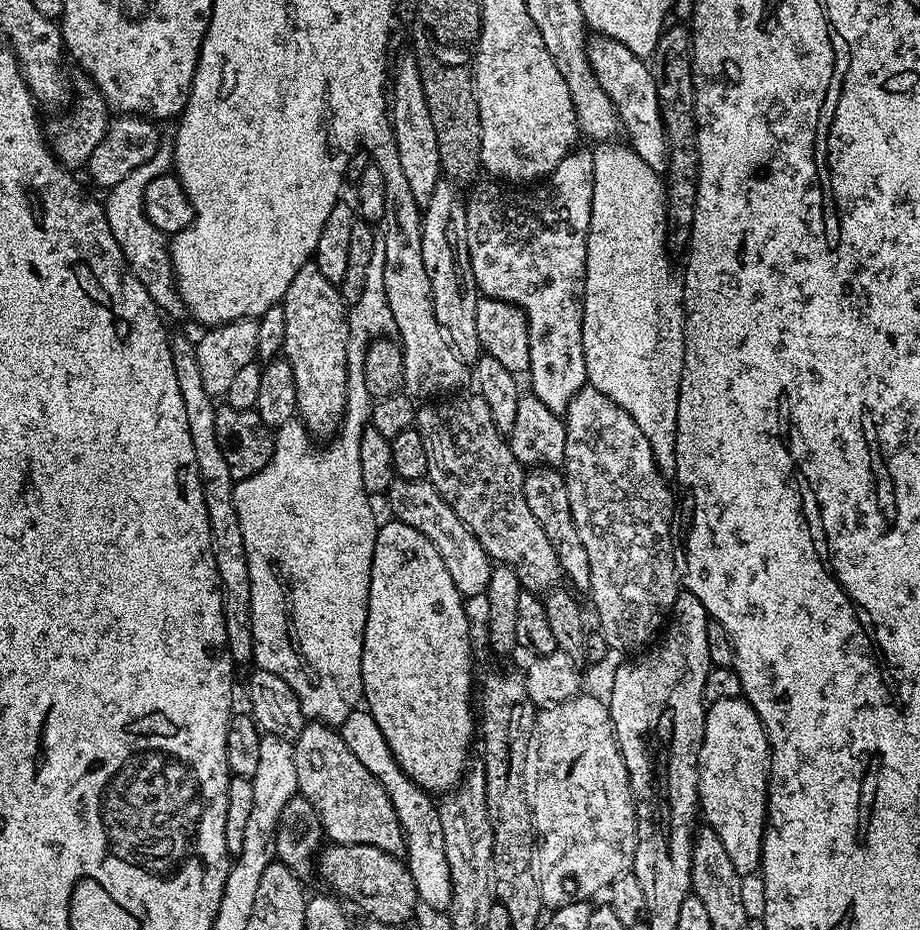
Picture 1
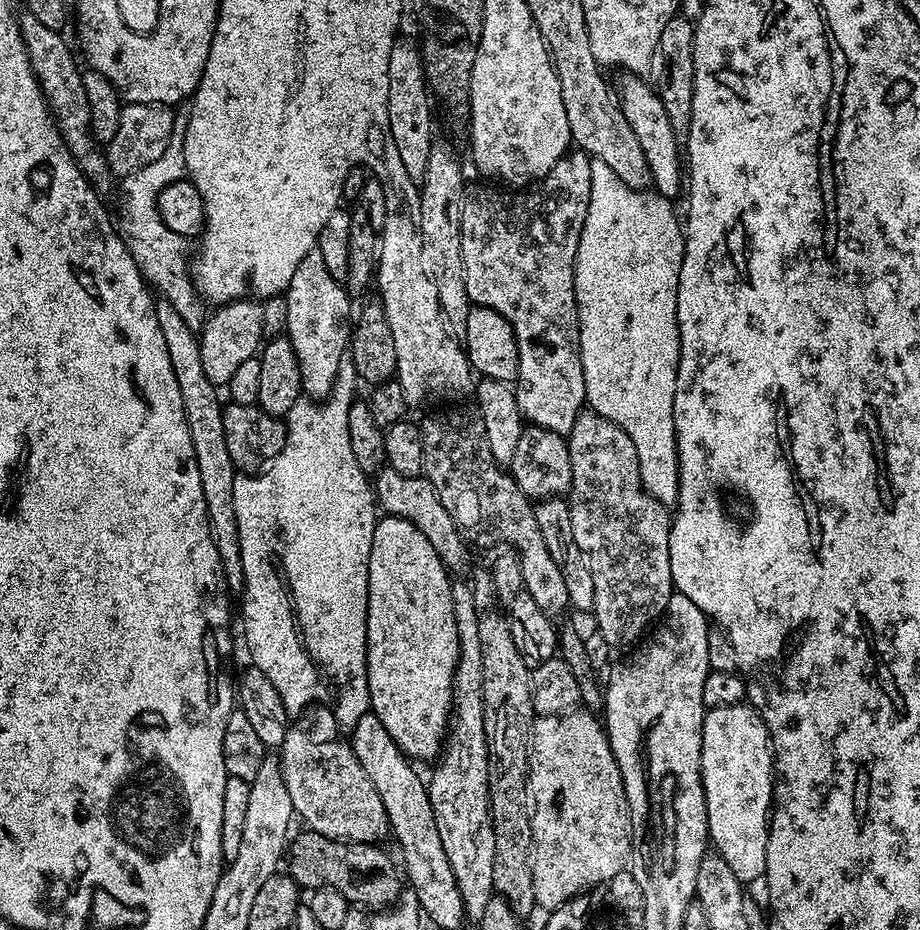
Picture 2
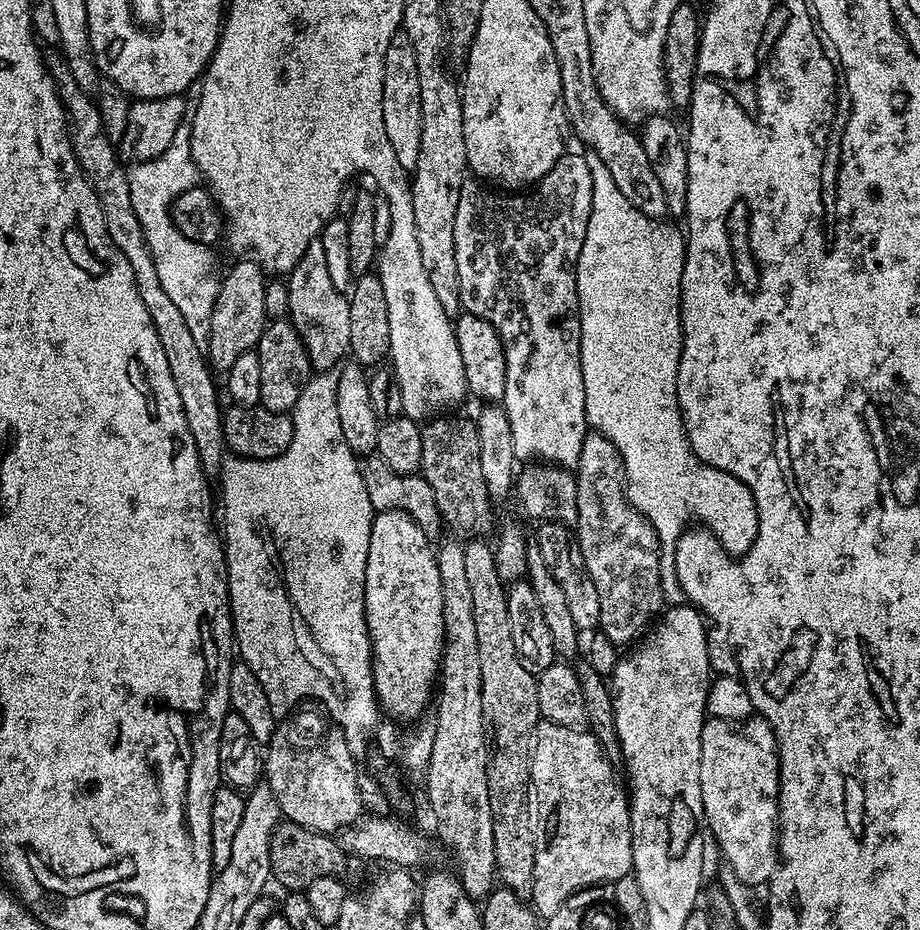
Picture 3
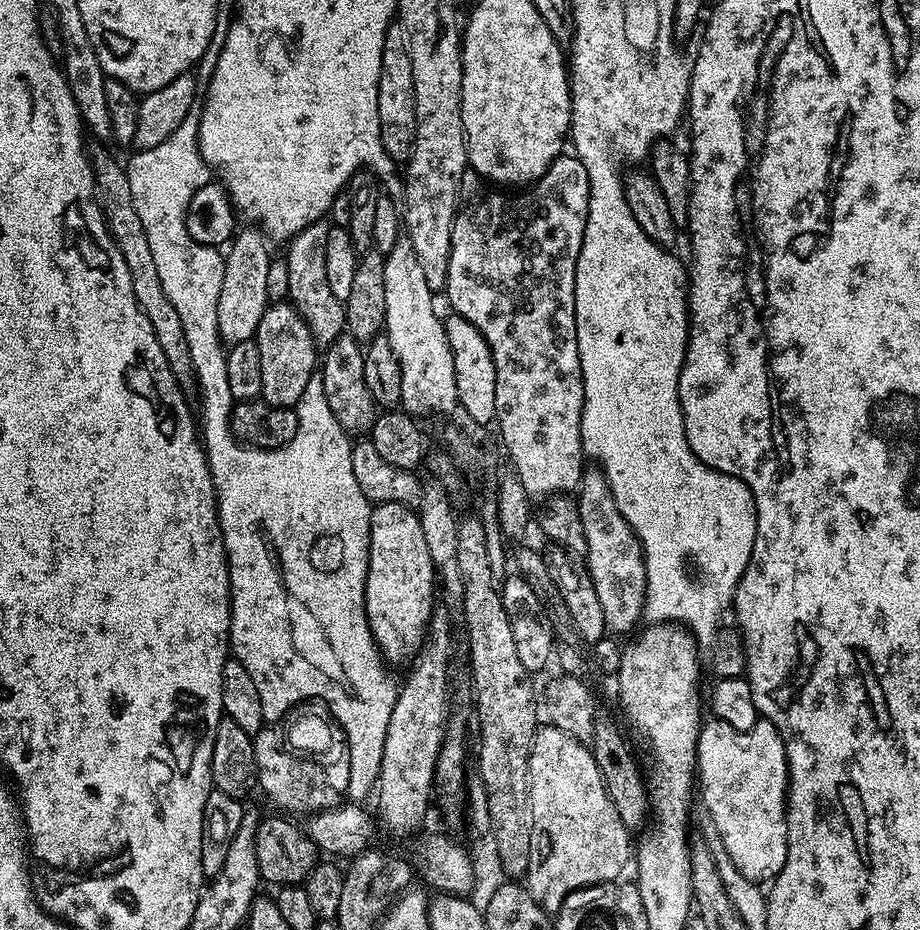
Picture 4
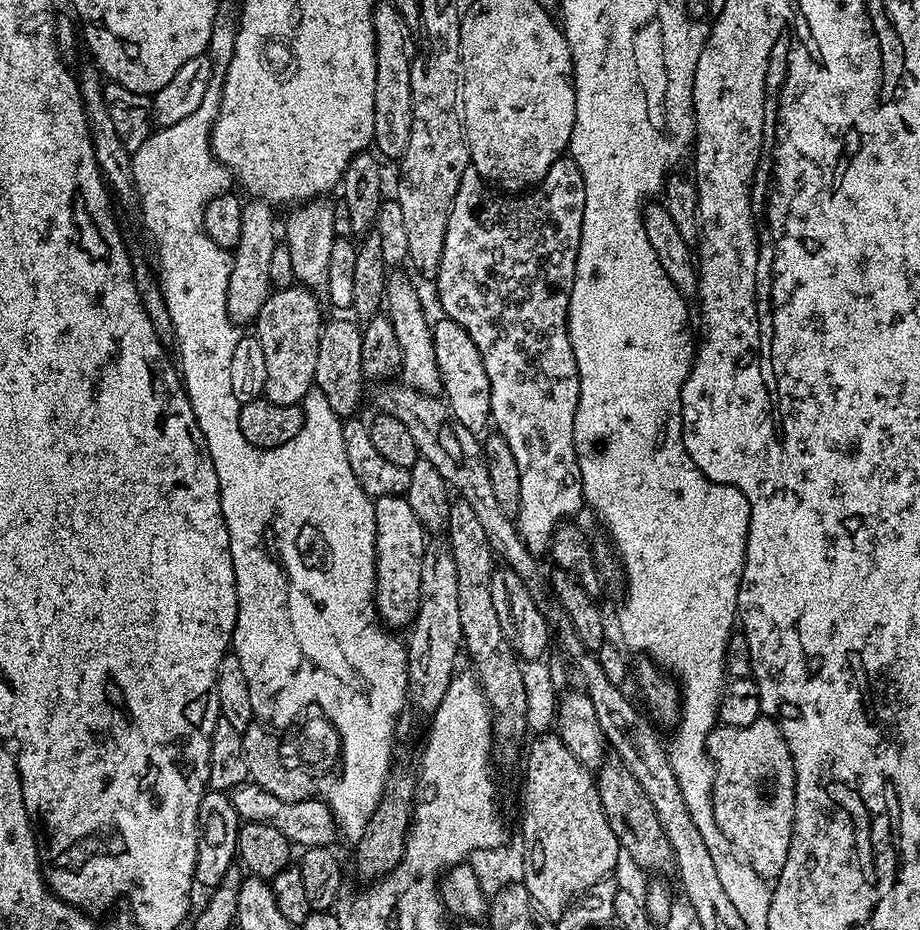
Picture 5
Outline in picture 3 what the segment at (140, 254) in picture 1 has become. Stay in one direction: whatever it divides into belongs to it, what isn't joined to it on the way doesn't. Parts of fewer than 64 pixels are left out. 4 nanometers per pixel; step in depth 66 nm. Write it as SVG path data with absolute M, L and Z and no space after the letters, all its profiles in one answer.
M185 103L185 120L178 126L170 146L166 146L166 150L162 150L158 158L131 165L127 174L130 202L134 206L134 214L138 216L138 223L142 226L142 234L146 234L146 246L150 246L150 254L154 258L154 267L158 270L162 287L178 306L182 318L186 318L186 327L190 329L190 334L194 334L194 342L204 346L208 342L214 302L220 293L216 260L212 257L213 249L209 245L190 242L190 238L185 238L182 230L178 230L178 226L174 226L172 221L172 202L178 198L178 194L195 188L198 184L196 164L190 150L190 130L195 113L195 103Z

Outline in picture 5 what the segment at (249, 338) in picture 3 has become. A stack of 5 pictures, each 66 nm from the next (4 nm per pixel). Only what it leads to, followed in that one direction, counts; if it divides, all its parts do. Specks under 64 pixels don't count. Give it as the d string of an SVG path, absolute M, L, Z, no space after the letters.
M249 199L242 214L242 234L238 246L232 252L230 282L226 290L226 310L237 325L251 325L270 295L270 254L278 243L278 224L273 205L267 200Z

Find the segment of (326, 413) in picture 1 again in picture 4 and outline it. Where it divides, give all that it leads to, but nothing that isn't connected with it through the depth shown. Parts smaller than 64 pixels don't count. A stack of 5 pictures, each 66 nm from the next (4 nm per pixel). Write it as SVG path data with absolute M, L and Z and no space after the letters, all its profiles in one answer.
M321 222L306 226L287 245L286 259L290 270L288 300L300 312L317 345L333 344L339 336L345 335L344 301L334 298L330 291L330 281L326 278L326 237L329 225Z

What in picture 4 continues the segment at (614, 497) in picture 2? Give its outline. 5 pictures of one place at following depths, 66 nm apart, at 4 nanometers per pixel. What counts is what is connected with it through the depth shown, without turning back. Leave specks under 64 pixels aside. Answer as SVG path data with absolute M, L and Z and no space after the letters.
M585 471L578 489L578 505L588 547L586 575L594 582L594 590L598 590L598 602L602 602L602 614L606 614L606 629L612 634L628 632L636 623L641 623L644 615L644 554L640 551L640 540L632 533L626 518L622 518L608 484L599 471Z

